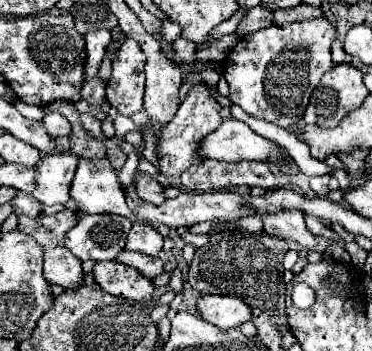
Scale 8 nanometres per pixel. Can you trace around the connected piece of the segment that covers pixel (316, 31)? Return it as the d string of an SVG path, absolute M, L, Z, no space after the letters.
M315 18L307 22L295 22L285 26L269 26L263 30L257 30L253 34L243 36L229 52L229 56L223 62L223 76L229 84L229 100L233 104L239 104L249 116L261 118L265 122L271 122L281 128L291 128L303 120L307 102L315 86L319 84L321 76L333 68L331 60L331 42L337 38L335 28L325 18Z

